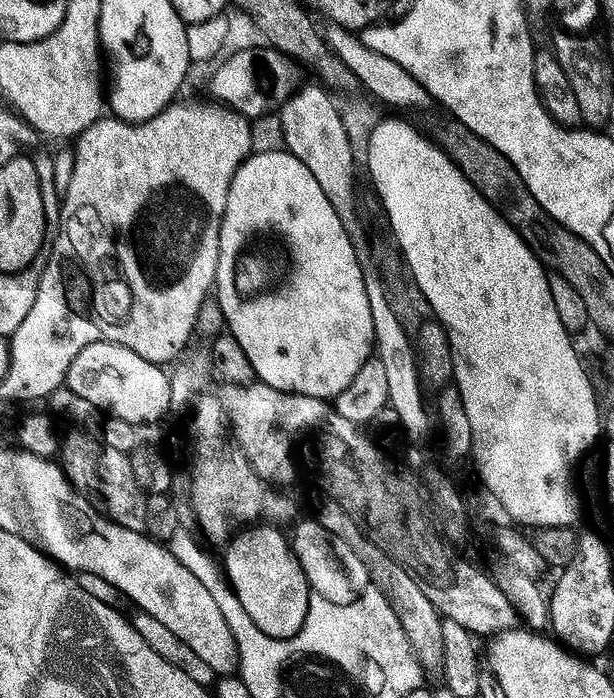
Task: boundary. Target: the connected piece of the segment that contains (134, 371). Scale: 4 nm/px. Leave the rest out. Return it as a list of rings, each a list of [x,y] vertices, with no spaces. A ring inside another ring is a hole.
[[[105,340],[94,342],[77,354],[74,362],[70,362],[66,381],[67,388],[74,390],[74,394],[86,398],[86,402],[94,402],[103,412],[126,422],[151,425],[169,415],[170,384],[169,373],[161,365],[151,364],[134,354],[134,350]]]

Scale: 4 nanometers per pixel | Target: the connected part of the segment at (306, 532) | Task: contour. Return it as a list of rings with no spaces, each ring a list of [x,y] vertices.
[[[319,519],[302,520],[295,525],[296,533],[291,533],[290,543],[292,551],[296,553],[298,562],[306,574],[309,589],[315,595],[335,604],[349,604],[356,599],[358,590],[369,583],[366,566],[360,560],[359,554],[342,538],[323,528]]]

